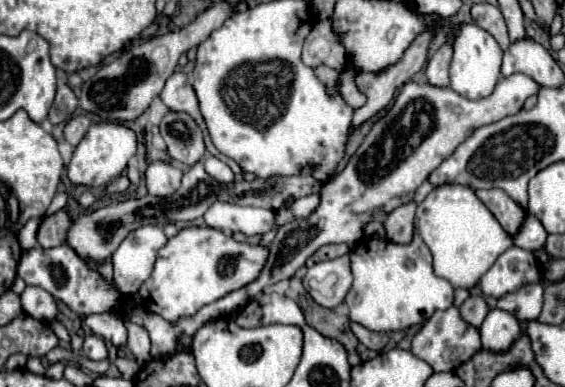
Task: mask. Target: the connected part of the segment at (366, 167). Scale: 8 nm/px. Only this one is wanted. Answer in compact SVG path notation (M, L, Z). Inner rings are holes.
M511 74L501 78L495 92L487 98L467 100L453 92L451 88L439 88L433 84L407 82L399 88L391 110L373 124L367 134L367 140L357 148L357 152L349 158L347 166L333 176L329 182L321 186L321 204L307 218L295 218L283 224L275 240L269 244L267 262L251 284L243 286L227 294L225 298L203 306L193 318L181 318L177 322L167 322L159 314L147 312L143 306L127 304L123 314L129 322L139 324L149 332L151 338L151 356L167 358L177 352L179 336L193 336L199 326L217 318L229 318L229 314L239 312L245 306L245 298L253 298L259 290L273 286L275 282L289 280L305 260L325 244L349 244L353 246L363 238L363 226L373 218L381 218L393 206L401 206L401 202L409 202L417 186L421 186L427 176L445 160L453 150L473 134L475 128L497 122L509 114L517 114L523 108L523 102L539 92L539 84L525 74ZM453 106L461 106L461 114L453 114Z

